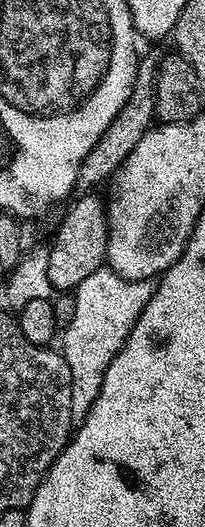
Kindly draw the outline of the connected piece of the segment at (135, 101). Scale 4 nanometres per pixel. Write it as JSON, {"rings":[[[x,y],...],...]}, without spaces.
{"rings":[[[148,54],[139,59],[136,67],[135,81],[132,84],[130,98],[122,106],[122,110],[115,116],[113,122],[107,127],[90,154],[83,159],[79,167],[76,188],[82,192],[90,192],[100,182],[104,183],[120,168],[122,161],[134,150],[134,146],[141,141],[149,128],[153,127],[156,112],[156,78],[159,68],[159,55]]]}

